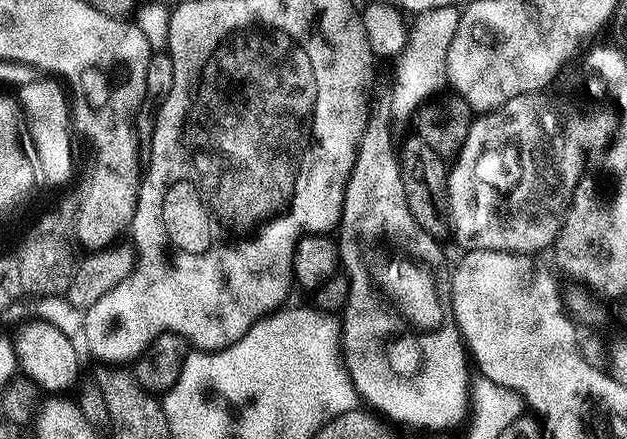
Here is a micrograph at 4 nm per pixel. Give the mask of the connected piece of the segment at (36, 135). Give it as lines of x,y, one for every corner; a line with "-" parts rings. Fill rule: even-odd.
51,77
37,78
41,79
28,80
25,86
18,88
17,100
21,104
23,129
35,156
40,182
49,187
57,187
73,173
71,103
68,94
65,95
63,91
64,86
58,80

